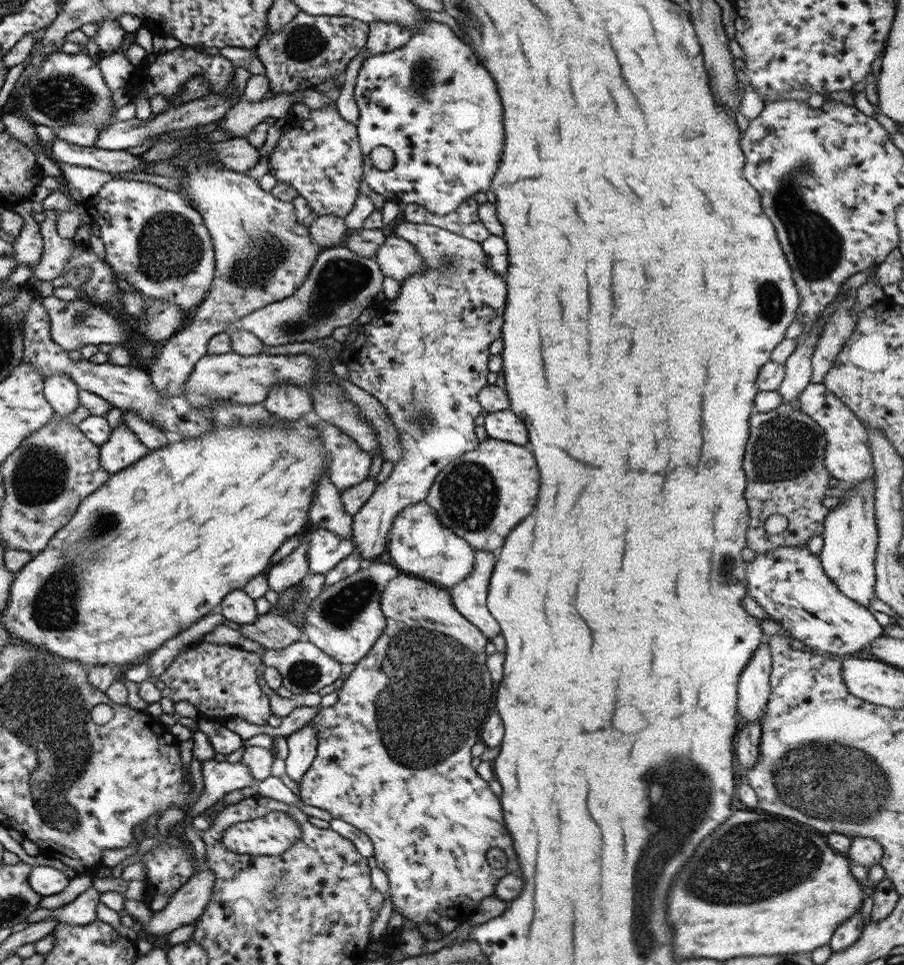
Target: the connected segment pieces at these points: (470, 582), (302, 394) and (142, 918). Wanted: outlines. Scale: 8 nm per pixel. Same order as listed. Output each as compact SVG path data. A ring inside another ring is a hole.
M474 550L473 568L465 580L459 580L449 589L453 606L461 616L481 630L481 634L492 639L500 634L500 628L486 607L486 594L493 570L493 554L485 550Z
M275 383L271 385L263 408L279 420L295 421L312 409L310 393L291 383Z
M199 871L175 890L161 910L150 911L143 901L134 901L123 897L122 911L133 918L135 927L142 927L151 934L169 934L173 929L196 920L211 898L211 886L213 886L213 873L211 871Z

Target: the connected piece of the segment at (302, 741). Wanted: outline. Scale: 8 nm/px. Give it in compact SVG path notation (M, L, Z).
M308 722L285 739L287 757L284 759L284 774L299 785L303 774L309 769L316 755L316 735Z

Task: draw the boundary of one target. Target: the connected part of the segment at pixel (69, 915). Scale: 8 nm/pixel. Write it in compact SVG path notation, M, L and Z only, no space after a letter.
M93 882L89 888L86 888L78 894L71 902L61 907L47 909L37 908L27 915L25 922L34 923L49 915L55 917L57 923L69 923L69 925L85 925L91 921L95 921L95 906L98 903L99 893L93 888Z

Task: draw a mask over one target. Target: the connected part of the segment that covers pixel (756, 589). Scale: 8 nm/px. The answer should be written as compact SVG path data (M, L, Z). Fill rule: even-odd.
M806 546L799 548L775 548L769 552L756 553L754 558L746 562L745 591L755 599L768 614L769 618L785 627L792 638L800 640L805 646L820 652L831 652L839 656L864 656L867 644L877 640L884 634L884 627L879 625L866 607L853 602L849 597L843 596L832 580L825 576L820 560L815 554L809 552Z

